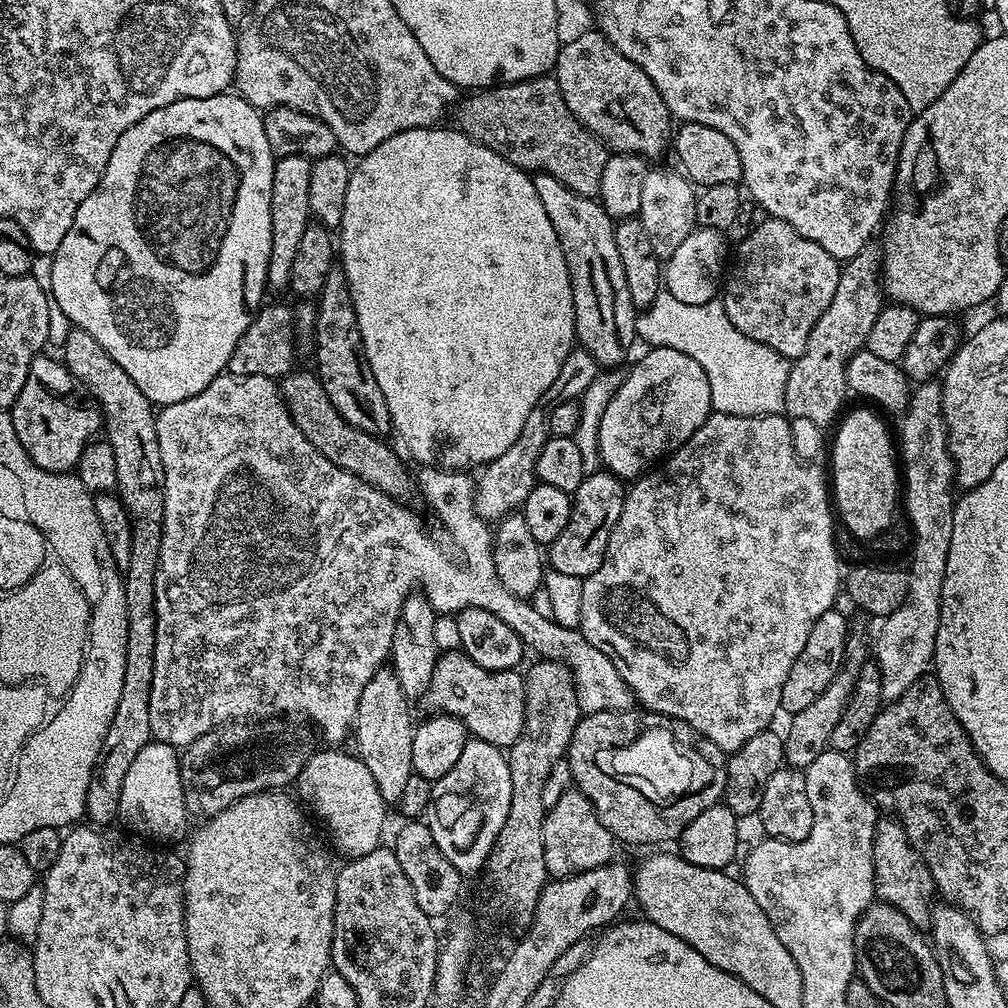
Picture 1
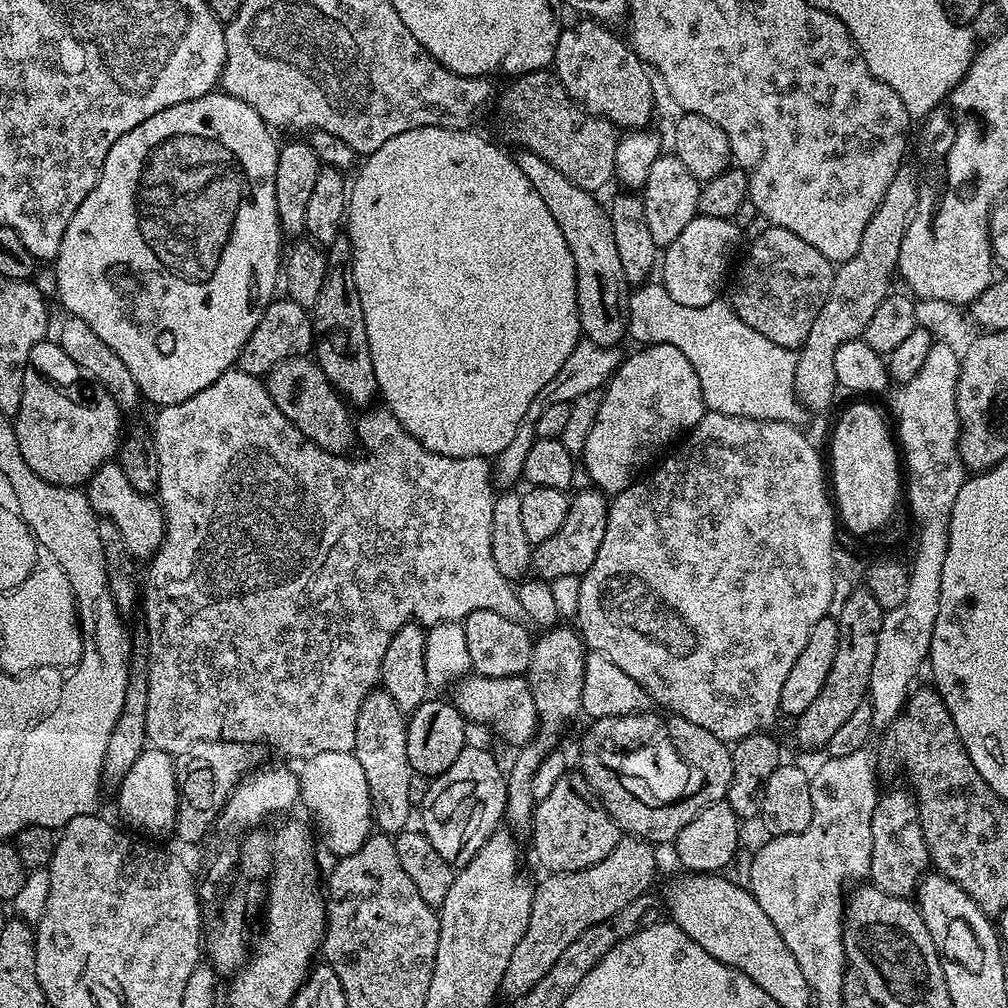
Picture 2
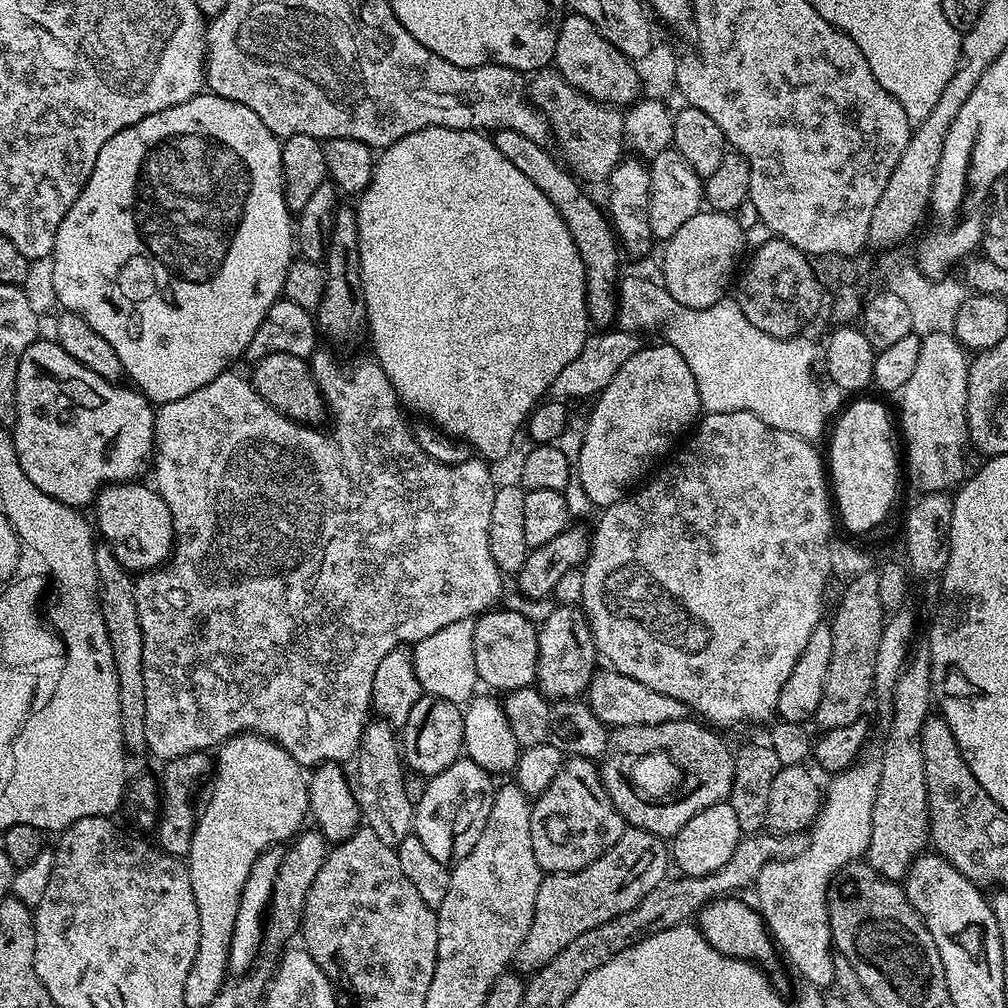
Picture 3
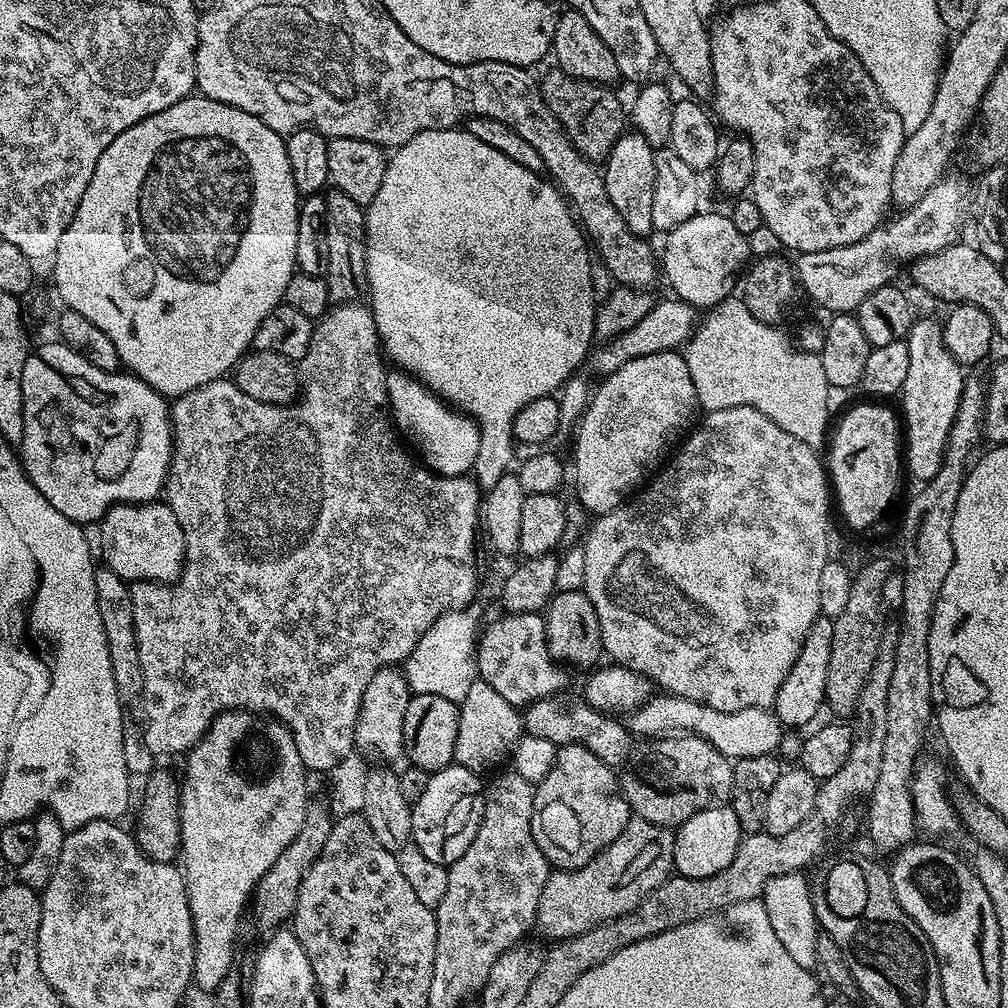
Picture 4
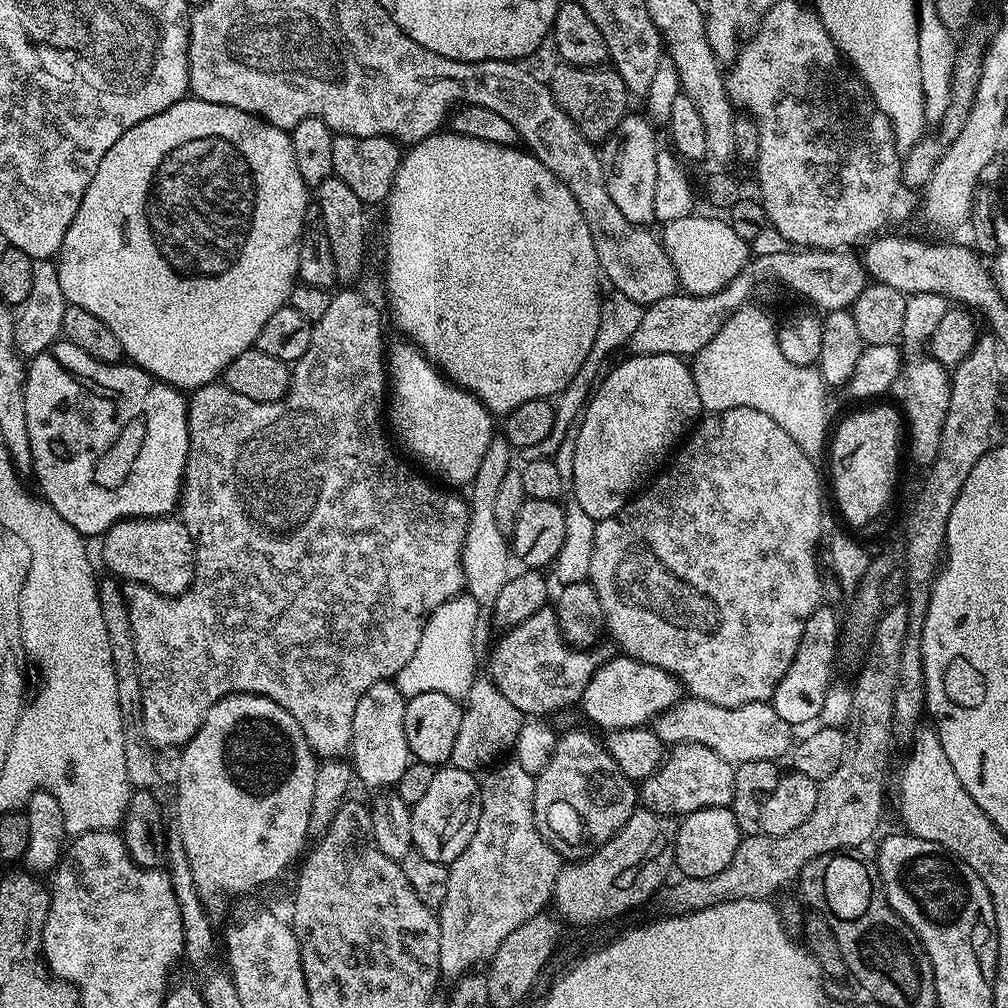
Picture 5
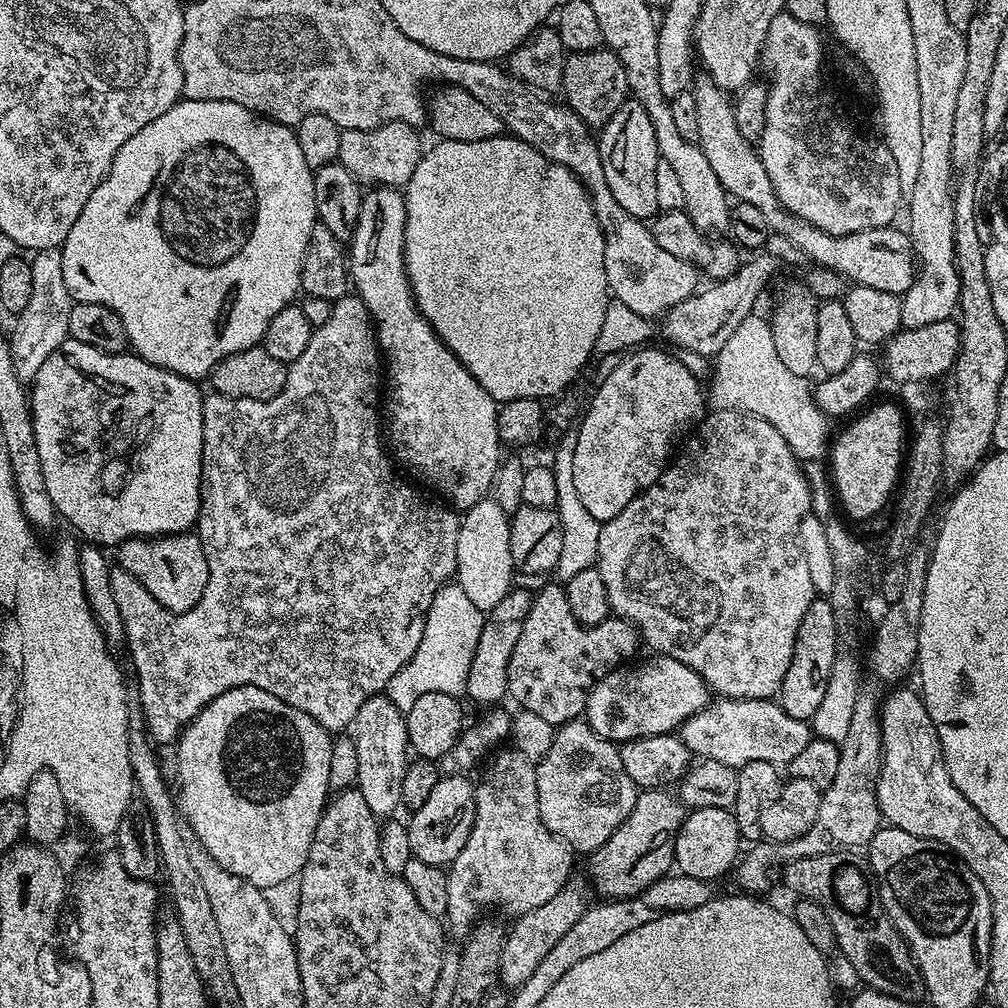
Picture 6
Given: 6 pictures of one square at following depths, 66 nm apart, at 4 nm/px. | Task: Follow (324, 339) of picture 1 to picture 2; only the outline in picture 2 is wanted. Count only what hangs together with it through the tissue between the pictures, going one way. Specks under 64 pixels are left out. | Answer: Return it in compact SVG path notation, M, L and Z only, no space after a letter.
M341 238L327 245L326 251L326 286L322 286L318 302L310 309L314 333L314 359L345 401L353 409L364 410L373 403L372 399L377 399L378 389L374 378L370 342L366 338L362 298L358 298L358 286L354 282L352 243L347 238Z

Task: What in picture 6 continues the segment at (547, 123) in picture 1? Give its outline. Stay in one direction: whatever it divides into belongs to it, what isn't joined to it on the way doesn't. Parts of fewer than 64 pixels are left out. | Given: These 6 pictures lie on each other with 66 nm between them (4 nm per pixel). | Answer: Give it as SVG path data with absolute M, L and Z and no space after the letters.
M601 46L589 52L573 52L564 61L564 82L562 93L567 107L572 109L589 129L599 130L610 118L614 118L614 110L629 99L626 70L622 62L607 46Z

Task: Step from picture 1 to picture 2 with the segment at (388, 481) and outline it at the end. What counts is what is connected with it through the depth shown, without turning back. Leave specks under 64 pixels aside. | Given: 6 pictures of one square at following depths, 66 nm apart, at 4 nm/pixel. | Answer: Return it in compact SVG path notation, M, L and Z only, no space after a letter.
M291 356L289 360L278 362L278 366L274 366L274 370L267 374L266 387L274 406L278 406L288 421L298 426L298 430L302 430L302 434L322 450L343 456L351 453L352 447L357 447L356 425L354 416L351 416L353 413L315 359Z

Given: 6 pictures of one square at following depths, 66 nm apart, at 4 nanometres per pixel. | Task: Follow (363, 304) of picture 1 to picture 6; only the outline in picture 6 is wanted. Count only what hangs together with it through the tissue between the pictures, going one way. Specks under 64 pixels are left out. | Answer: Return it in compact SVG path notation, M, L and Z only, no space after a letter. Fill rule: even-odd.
M505 134L502 136L488 136L482 142L462 142L461 140L440 140L432 149L425 151L421 155L418 166L414 170L414 174L410 178L410 182L403 189L404 205L406 206L406 226L404 227L404 269L408 275L408 285L412 288L412 295L416 298L416 307L419 308L428 325L436 331L436 337L444 343L444 345L456 355L458 362L462 362L462 366L466 370L470 370L470 374L474 374L474 378L482 386L482 390L486 390L486 394L490 394L490 398L494 398L498 402L505 402L512 399L536 399L543 401L544 396L559 397L564 391L564 384L572 384L576 380L576 375L583 370L588 364L588 359L593 359L595 342L598 339L598 332L602 327L602 320L606 315L606 308L610 301L610 293L608 291L608 283L606 282L606 270L604 269L604 239L602 238L602 229L598 226L598 218L592 209L592 199L588 196L588 191L584 188L584 183L578 179L570 170L566 170L561 164L550 162L542 154L538 154L538 150L534 150L534 146L530 146L526 142L522 142L518 137ZM483 498L463 509L458 530L458 554L454 577L455 583L460 585L462 594L466 594L466 598L470 598L470 602L474 602L474 606L478 606L478 610L486 614L494 606L498 606L498 602L502 602L502 598L506 598L506 594L512 591L514 587L512 576L514 577L515 572L514 558L510 554L509 513L504 512L502 506L498 506L498 502L491 498Z

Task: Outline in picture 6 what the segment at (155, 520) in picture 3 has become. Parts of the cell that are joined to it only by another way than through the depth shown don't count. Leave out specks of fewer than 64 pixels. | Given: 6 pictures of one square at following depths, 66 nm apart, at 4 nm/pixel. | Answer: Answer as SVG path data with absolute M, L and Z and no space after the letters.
M189 530L187 532L175 532L172 536L154 536L151 538L137 538L135 540L126 540L123 544L115 549L116 560L123 571L129 572L133 580L138 581L143 588L150 590L150 594L156 599L163 608L169 608L171 612L188 612L198 602L198 598L202 598L202 590L208 581L208 563L206 562L206 554L202 550L202 542L199 535L195 531Z

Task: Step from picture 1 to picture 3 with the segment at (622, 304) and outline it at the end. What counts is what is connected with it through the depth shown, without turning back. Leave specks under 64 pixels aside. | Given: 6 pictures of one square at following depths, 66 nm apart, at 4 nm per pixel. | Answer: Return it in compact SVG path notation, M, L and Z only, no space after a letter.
M505 128L495 133L494 142L498 150L502 150L502 154L506 154L506 158L510 158L510 162L514 162L514 166L518 166L518 170L522 170L522 174L526 174L526 178L530 178L530 182L534 182L534 186L538 186L538 190L546 194L546 198L550 198L554 210L558 210L562 222L566 222L570 238L574 238L574 246L578 246L578 254L582 254L588 319L593 325L611 325L608 323L614 318L616 320L618 316L617 289L622 272L620 272L620 260L616 257L618 248L614 243L609 221L602 215L601 205L599 208L580 189L581 181L555 155L552 157L545 145L530 142L530 138L526 138L526 134L518 134L518 130Z

